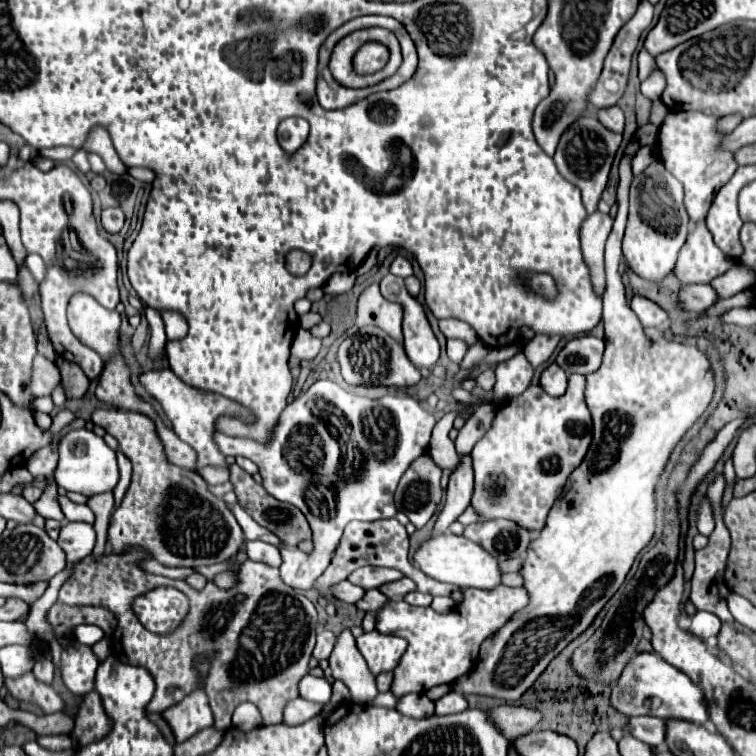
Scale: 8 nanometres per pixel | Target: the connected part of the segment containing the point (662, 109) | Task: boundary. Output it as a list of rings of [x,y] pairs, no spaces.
[[[652,102],[652,108],[650,108],[650,122],[652,124],[660,126],[666,114],[668,114],[668,108],[662,102]]]

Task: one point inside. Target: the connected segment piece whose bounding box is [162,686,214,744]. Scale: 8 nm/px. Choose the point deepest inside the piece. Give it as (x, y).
(193, 714)

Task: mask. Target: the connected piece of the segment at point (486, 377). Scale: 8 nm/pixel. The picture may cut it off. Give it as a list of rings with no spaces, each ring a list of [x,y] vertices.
[[[486,368],[486,370],[482,370],[482,372],[478,374],[476,382],[478,382],[478,386],[480,386],[480,388],[484,388],[484,390],[492,390],[492,388],[494,388],[494,382],[496,382],[494,370],[492,370],[492,368]]]

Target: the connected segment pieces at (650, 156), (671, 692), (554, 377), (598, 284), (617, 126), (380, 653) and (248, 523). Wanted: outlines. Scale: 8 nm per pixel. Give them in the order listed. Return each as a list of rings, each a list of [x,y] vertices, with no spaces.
[[[642,146],[638,150],[638,154],[634,156],[632,160],[632,168],[634,168],[634,174],[640,174],[652,160],[656,160],[656,146]]]
[[[640,652],[634,656],[634,660],[630,660],[624,666],[624,672],[620,674],[618,682],[612,686],[610,704],[616,712],[626,716],[650,714],[664,720],[680,718],[698,724],[708,724],[706,702],[700,688],[696,688],[696,684],[692,684],[688,676],[684,676],[674,666],[664,662],[656,652]]]
[[[550,364],[550,366],[542,372],[542,376],[540,376],[540,386],[542,386],[542,390],[544,390],[546,394],[550,394],[550,396],[560,396],[560,394],[566,392],[568,376],[566,376],[566,372],[564,372],[560,366]]]
[[[594,212],[584,220],[580,226],[580,242],[582,242],[582,256],[592,272],[592,286],[596,294],[602,298],[604,294],[604,244],[612,230],[612,218],[609,214]]]
[[[618,106],[600,108],[598,110],[598,120],[612,132],[622,132],[624,130],[624,112]]]
[[[376,630],[362,634],[356,638],[358,650],[364,656],[370,672],[376,676],[380,672],[390,672],[396,668],[400,662],[404,650],[406,650],[406,640],[398,636],[386,636]]]
[[[228,504],[228,506],[230,506],[230,510],[232,510],[232,514],[236,516],[240,528],[244,530],[246,540],[262,540],[262,542],[268,542],[268,544],[274,544],[274,546],[282,548],[280,540],[278,540],[272,532],[268,532],[266,528],[262,528],[260,524],[256,524],[256,522],[240,508],[240,504]]]

